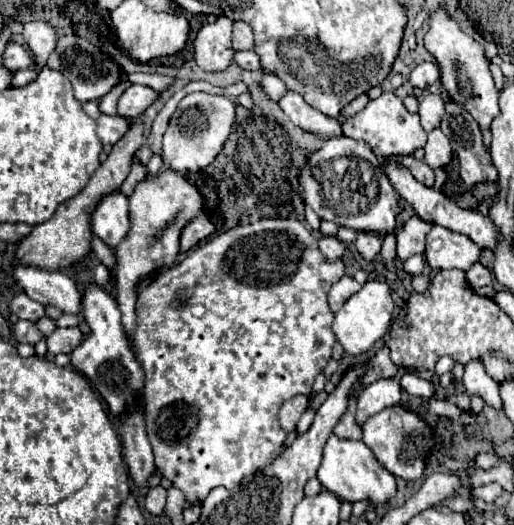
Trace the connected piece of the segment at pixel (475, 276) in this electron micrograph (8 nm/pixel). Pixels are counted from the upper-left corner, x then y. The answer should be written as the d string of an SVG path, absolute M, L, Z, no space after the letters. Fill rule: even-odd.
M476 263L470 271L468 271L468 281L472 283L474 289L480 289L490 285L493 281L493 274L481 263Z

